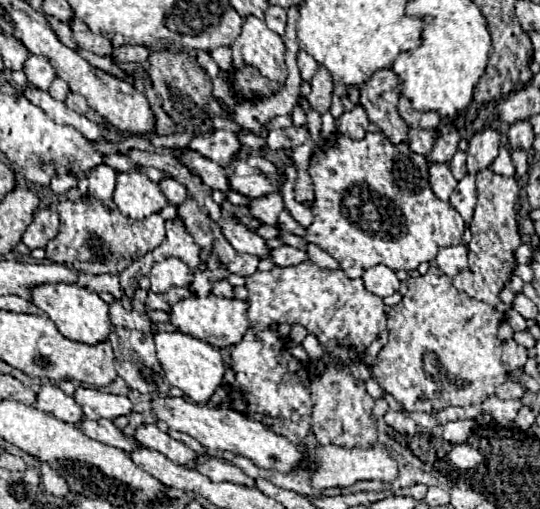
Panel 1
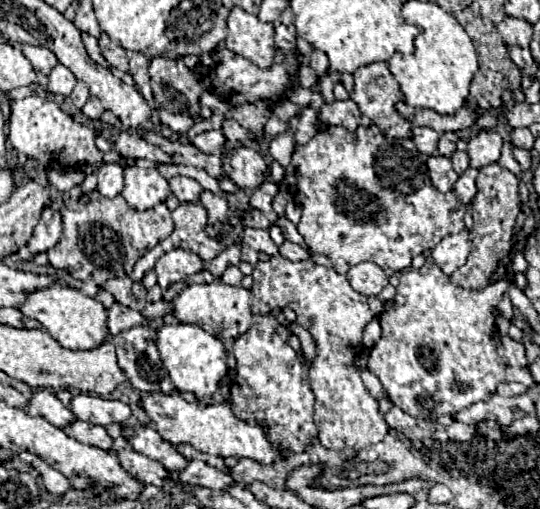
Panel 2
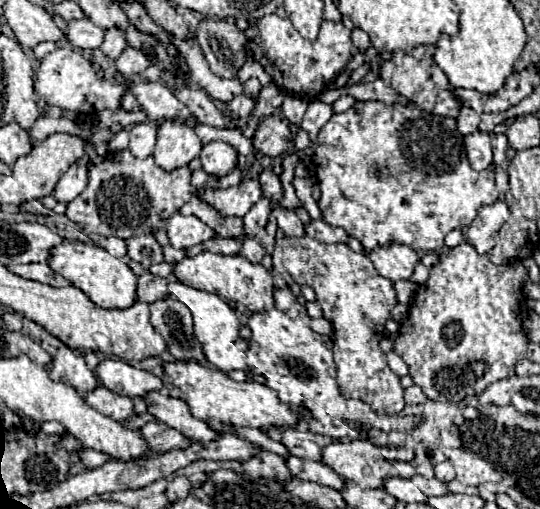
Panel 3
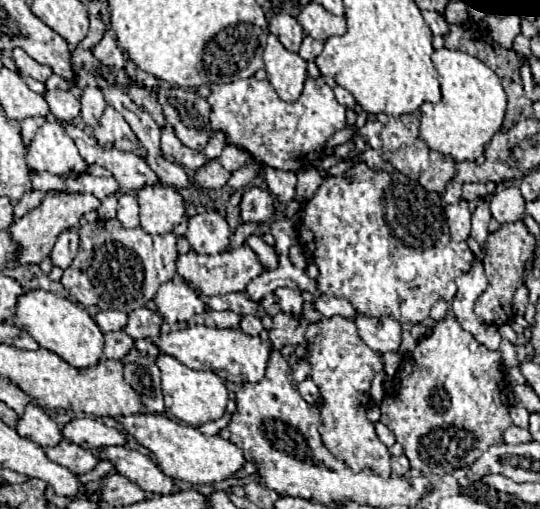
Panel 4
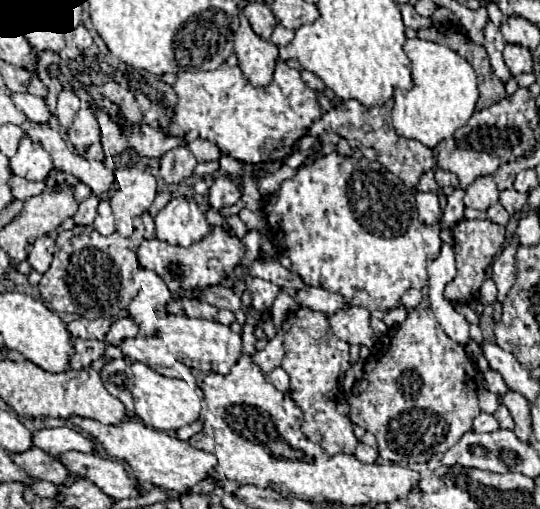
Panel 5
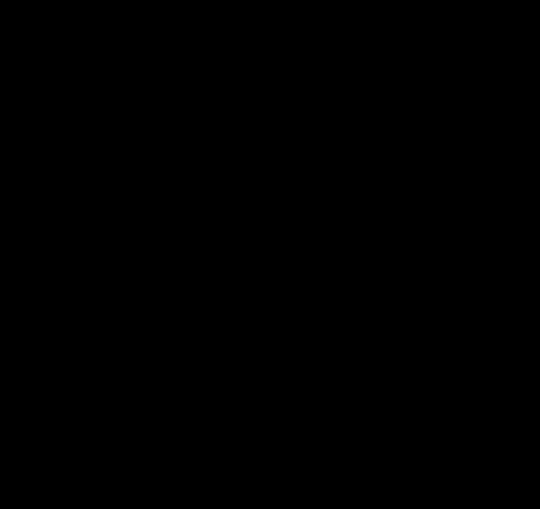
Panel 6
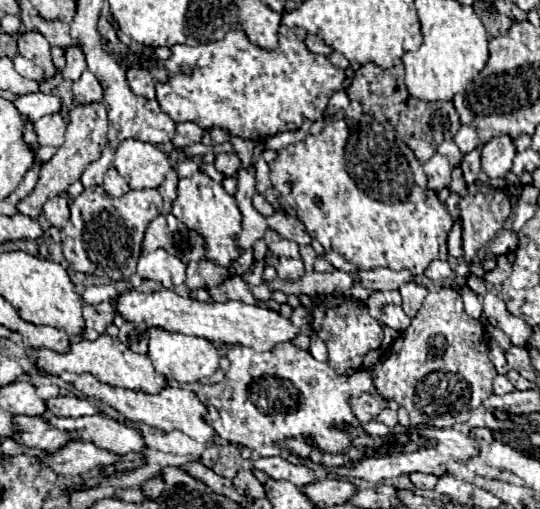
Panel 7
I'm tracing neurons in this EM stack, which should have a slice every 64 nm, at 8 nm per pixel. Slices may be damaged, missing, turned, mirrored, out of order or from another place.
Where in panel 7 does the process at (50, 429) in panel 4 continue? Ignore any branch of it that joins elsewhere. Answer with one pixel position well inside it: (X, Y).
(17, 399)

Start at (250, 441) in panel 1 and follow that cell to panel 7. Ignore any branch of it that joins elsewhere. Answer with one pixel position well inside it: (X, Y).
(174, 409)

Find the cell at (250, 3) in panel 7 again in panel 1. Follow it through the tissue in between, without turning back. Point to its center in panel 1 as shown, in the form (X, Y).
(259, 46)

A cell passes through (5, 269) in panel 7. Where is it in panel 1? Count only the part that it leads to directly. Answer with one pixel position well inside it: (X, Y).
(81, 316)

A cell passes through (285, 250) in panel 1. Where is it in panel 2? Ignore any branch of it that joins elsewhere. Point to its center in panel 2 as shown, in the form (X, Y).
(294, 253)

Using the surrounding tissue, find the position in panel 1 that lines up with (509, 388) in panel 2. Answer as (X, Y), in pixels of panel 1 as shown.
(509, 389)

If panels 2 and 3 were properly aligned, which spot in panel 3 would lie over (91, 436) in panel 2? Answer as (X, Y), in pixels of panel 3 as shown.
(121, 408)

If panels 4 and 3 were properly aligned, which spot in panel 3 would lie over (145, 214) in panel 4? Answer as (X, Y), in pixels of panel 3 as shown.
(160, 145)

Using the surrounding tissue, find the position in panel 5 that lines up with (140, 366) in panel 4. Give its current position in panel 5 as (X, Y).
(115, 374)

